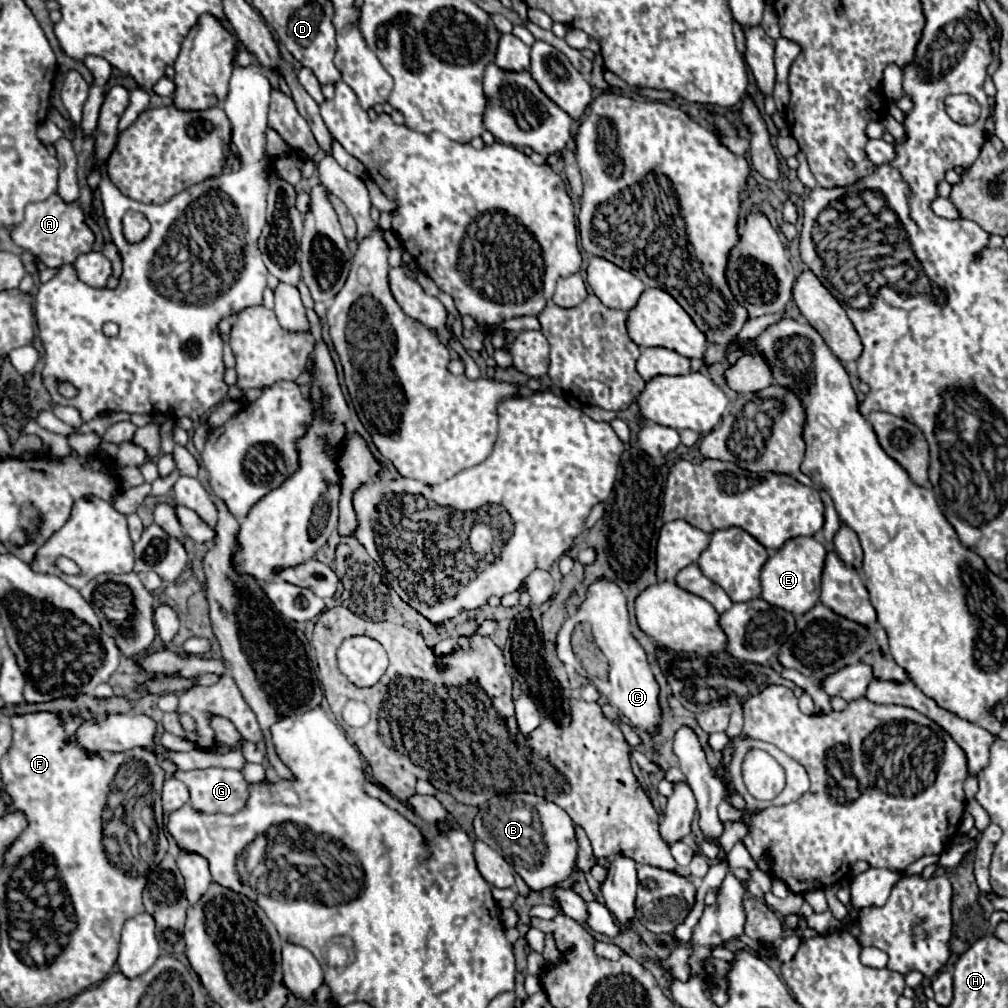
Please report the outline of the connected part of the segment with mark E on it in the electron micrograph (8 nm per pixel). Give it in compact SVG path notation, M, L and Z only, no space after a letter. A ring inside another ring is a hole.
M792 538L776 550L762 568L762 598L776 604L794 616L812 610L820 600L820 576L826 560L826 546L816 538Z

